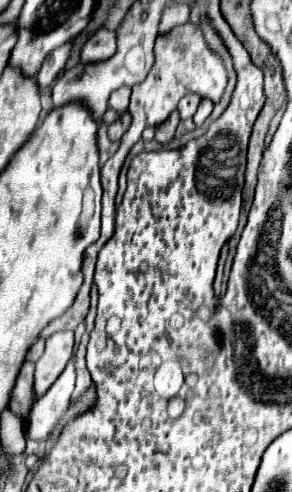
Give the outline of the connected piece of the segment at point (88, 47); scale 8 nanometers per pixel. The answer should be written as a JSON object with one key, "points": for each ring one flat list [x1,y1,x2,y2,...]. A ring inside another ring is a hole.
{"points":[[100,28,96,30,88,40,86,44,82,46,82,52,80,52,80,62,82,64,88,64,88,62,100,62,108,56,112,56,116,52,116,34,106,28]]}

